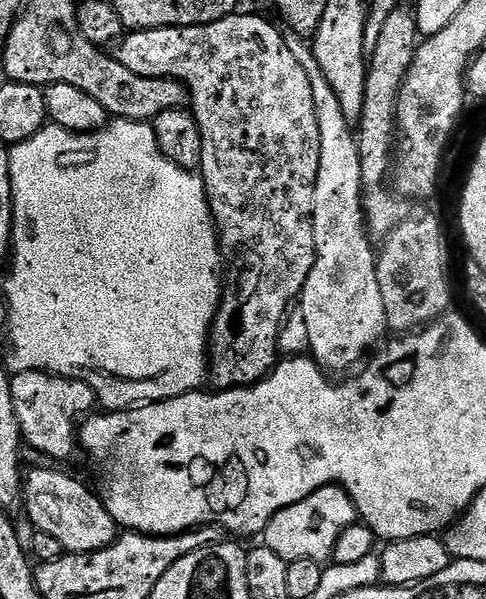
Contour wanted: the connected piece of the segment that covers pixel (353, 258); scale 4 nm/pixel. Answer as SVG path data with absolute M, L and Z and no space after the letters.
M291 33L285 34L285 43L287 48L291 48L291 56L299 60L303 72L307 72L307 80L311 80L311 100L315 100L315 121L319 123L319 176L315 180L313 197L313 231L317 255L311 276L307 276L307 284L303 284L299 313L303 316L303 324L307 324L308 353L313 361L330 375L341 376L352 371L386 337L387 312L383 308L383 292L379 292L375 246L374 243L373 246L369 243L365 236L366 225L365 228L363 226L367 215L363 209L361 161L356 133L343 116L343 108L340 107L331 84L327 84L327 76L323 76L323 68L319 68L319 60L315 60L312 45L306 39Z

